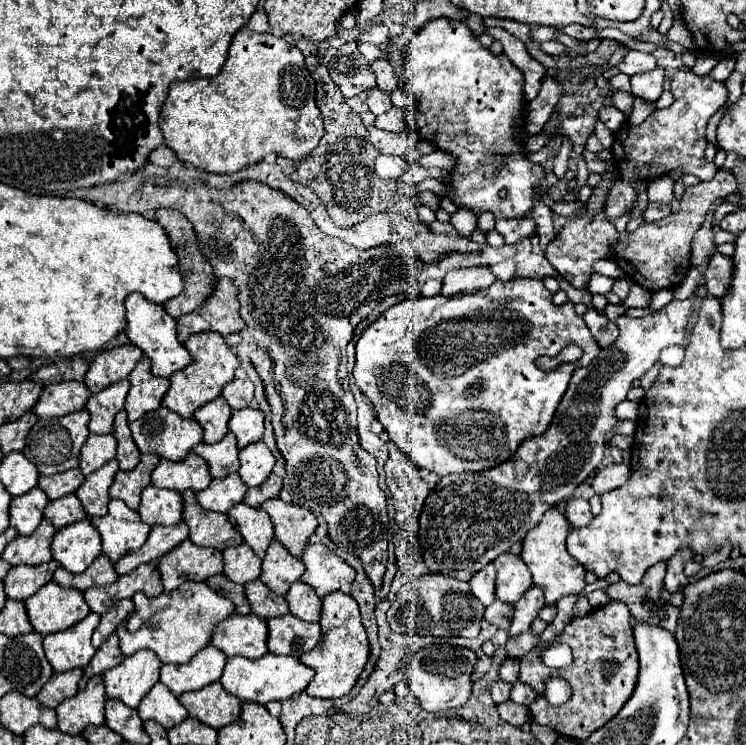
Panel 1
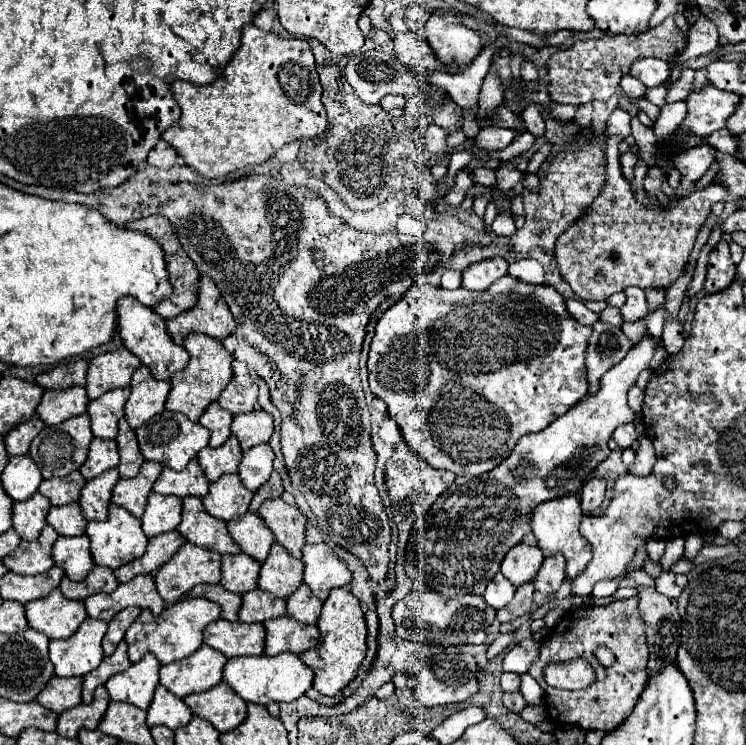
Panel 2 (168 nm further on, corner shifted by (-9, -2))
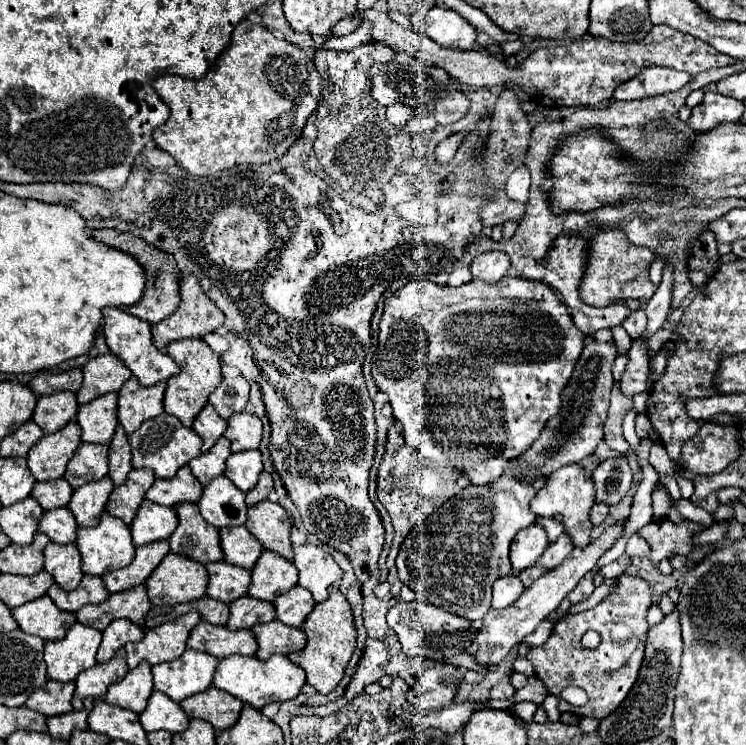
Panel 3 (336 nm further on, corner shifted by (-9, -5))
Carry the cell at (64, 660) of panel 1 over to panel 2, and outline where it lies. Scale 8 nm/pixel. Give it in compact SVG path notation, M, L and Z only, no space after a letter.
M88 617L80 629L62 641L50 641L50 661L54 663L58 677L86 675L94 671L104 659L102 637L106 633L106 623Z

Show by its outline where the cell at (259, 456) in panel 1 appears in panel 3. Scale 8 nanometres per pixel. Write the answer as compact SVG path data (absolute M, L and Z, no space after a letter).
M246 450L228 456L224 476L228 476L228 480L232 480L238 490L248 492L256 486L260 472L262 472L260 450Z

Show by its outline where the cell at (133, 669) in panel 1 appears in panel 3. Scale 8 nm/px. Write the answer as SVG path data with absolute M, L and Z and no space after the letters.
M142 662L134 670L130 670L124 680L112 684L106 692L106 702L132 710L136 714L144 712L148 696L152 694L152 672L150 664Z

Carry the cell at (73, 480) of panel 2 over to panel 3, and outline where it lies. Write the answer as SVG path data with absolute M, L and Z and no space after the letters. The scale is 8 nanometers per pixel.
M64 478L50 482L36 482L32 488L32 498L38 500L38 504L44 510L66 506L70 496L72 496L72 488Z

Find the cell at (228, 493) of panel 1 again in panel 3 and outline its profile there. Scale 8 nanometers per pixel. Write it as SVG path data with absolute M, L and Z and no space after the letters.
M218 476L204 486L198 508L200 514L216 528L242 526L248 518L244 496L246 494L240 492L226 476Z

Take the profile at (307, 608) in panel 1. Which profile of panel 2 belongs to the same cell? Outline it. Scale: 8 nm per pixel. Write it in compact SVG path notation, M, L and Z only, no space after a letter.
M300 585L288 599L286 599L286 609L288 615L304 625L316 625L320 611L322 611L322 601L312 595L308 585Z

